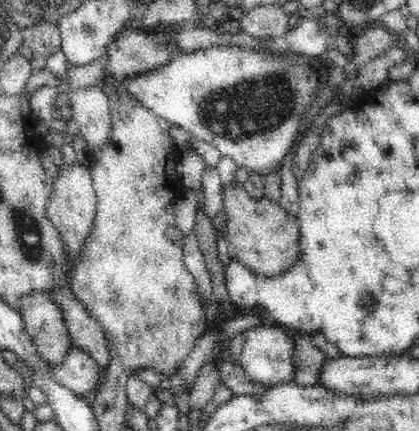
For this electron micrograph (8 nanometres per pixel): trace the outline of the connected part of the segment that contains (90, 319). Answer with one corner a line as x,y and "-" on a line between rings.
70,287
48,292
61,304
72,342
90,355
98,365
106,368
111,359
109,342
104,327
74,297

